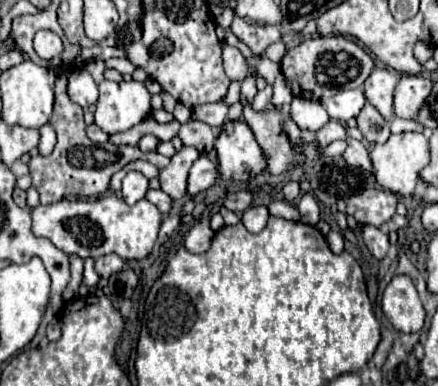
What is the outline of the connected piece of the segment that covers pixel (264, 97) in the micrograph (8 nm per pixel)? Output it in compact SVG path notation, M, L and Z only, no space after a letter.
M267 86L265 90L259 90L257 96L253 98L253 108L255 108L255 110L267 110L267 108L273 108L273 106L269 104L271 94L273 94L273 88L271 88L271 86Z

